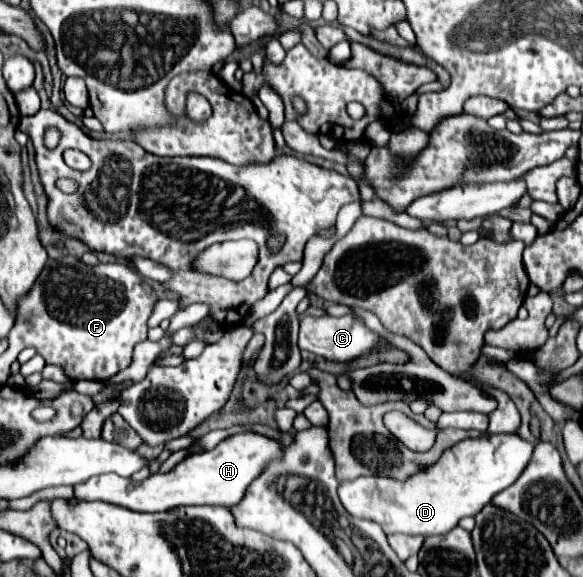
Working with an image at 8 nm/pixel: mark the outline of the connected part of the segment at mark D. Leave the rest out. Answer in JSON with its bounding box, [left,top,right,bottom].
[339,435,533,535]

